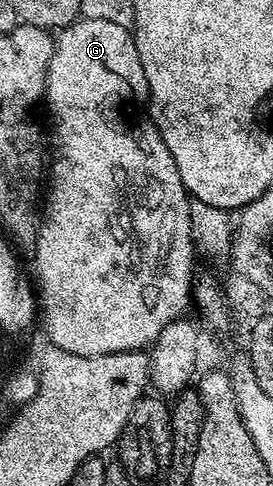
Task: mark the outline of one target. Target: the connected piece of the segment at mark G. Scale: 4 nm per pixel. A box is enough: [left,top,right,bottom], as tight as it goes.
[34,18,198,356]

